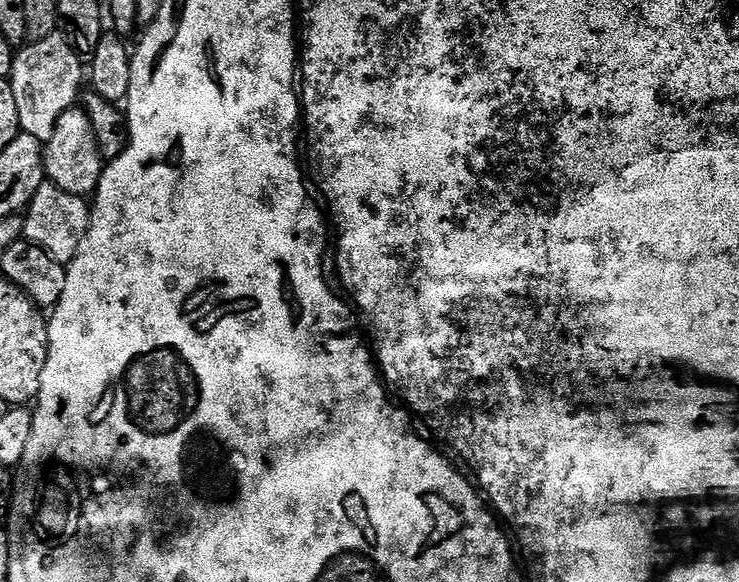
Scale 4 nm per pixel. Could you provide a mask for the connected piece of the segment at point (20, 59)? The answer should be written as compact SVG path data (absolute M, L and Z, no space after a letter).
M53 34L41 40L25 43L15 53L10 77L14 102L18 102L18 122L21 133L38 138L41 142L47 142L54 134L54 126L58 118L67 108L77 103L82 92L80 83L83 80L85 83L85 65L62 34Z

